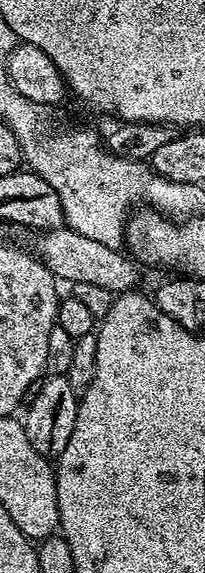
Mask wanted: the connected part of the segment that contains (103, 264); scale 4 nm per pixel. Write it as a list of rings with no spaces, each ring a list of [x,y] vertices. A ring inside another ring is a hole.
[[[67,227],[41,232],[39,237],[40,242],[34,246],[34,252],[61,282],[68,281],[72,285],[95,283],[98,287],[106,287],[106,291],[114,295],[135,290],[139,286],[136,284],[140,281],[141,266],[120,249],[105,247],[103,243],[86,239],[86,235],[78,235],[78,231]]]

